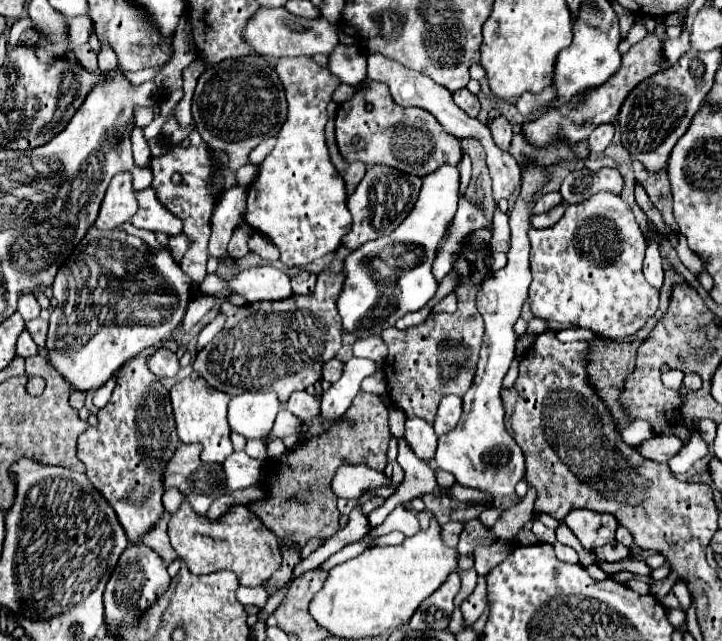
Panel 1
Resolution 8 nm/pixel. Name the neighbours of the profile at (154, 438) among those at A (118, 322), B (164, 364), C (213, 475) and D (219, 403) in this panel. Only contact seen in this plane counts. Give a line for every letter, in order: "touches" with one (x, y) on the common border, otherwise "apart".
A: touches (128, 362)
B: touches (149, 369)
C: touches (165, 465)
D: touches (173, 417)

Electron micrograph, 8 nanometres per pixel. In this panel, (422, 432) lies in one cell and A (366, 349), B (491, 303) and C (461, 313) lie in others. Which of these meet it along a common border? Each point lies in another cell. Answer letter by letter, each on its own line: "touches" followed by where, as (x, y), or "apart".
A: apart
B: touches (435, 449)
C: touches (421, 418)

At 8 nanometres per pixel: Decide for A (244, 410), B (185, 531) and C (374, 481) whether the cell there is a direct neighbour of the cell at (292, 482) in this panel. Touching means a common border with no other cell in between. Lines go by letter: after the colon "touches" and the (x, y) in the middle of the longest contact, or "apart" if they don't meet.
A: apart
B: touches (262, 523)
C: touches (350, 464)

